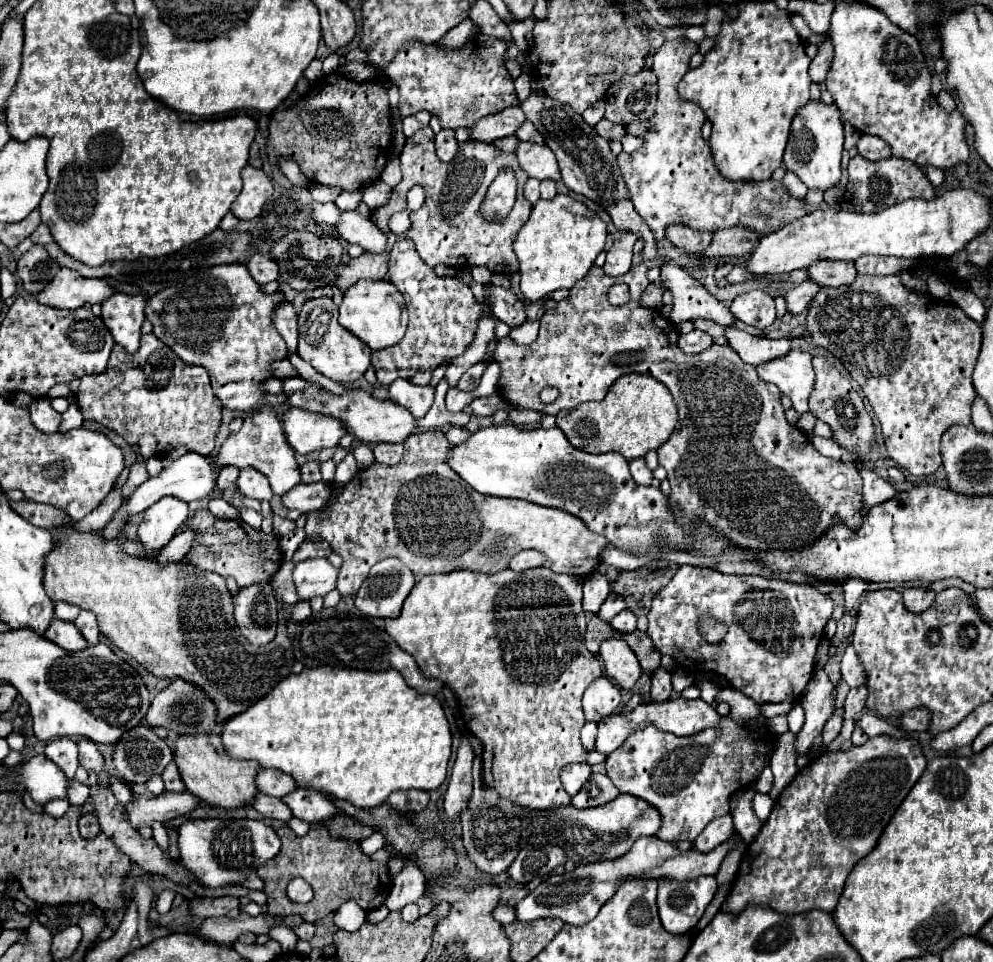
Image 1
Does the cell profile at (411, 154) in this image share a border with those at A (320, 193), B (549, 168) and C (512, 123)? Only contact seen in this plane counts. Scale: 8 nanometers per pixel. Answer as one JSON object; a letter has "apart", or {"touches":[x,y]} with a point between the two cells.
{"A":"apart","B":{"touches":[518,165]},"C":{"touches":[480,140]}}

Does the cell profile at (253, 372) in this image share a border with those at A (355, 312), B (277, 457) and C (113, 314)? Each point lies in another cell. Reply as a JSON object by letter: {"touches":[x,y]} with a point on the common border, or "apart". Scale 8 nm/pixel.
{"A":"apart","B":{"touches":[257,409]},"C":{"touches":[144,309]}}

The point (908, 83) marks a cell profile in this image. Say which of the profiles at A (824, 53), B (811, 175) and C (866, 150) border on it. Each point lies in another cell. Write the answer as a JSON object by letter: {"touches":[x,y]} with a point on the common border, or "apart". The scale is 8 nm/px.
{"A":{"touches":[831,61]},"B":{"touches":[839,112]},"C":{"touches":[883,140]}}

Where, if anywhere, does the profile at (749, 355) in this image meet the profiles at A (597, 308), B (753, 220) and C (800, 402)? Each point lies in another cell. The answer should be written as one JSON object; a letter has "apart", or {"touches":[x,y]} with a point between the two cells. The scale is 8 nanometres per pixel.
{"A":{"touches":[739,356]},"B":"apart","C":{"touches":[774,358]}}

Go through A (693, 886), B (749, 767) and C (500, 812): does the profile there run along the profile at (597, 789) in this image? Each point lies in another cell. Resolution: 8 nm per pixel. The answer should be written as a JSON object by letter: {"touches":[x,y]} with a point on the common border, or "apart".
{"A":"apart","B":{"touches":[613,784]},"C":{"touches":[595,806]}}

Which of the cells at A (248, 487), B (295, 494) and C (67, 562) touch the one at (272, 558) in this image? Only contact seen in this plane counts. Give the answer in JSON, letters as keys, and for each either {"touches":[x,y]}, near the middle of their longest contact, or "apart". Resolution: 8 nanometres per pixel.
{"A":"apart","B":"apart","C":{"touches":[204,568]}}

